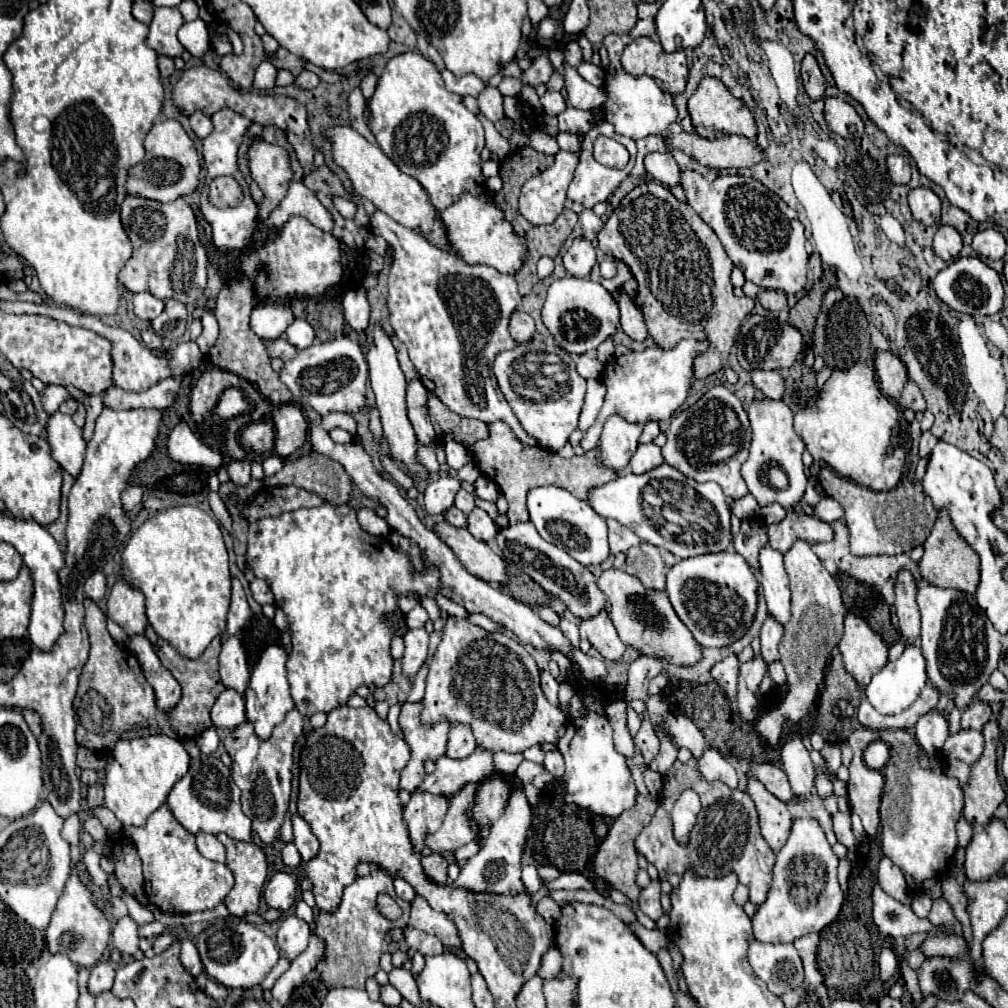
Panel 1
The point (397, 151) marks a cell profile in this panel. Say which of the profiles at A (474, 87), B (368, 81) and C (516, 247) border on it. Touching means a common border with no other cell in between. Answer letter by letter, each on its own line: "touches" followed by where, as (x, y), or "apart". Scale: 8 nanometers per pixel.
A: touches (446, 88)
B: touches (375, 89)
C: touches (460, 196)

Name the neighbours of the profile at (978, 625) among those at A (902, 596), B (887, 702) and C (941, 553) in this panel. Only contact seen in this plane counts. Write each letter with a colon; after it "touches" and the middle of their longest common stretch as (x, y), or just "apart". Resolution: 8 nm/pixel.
A: touches (919, 611)
B: touches (924, 659)
C: touches (947, 586)

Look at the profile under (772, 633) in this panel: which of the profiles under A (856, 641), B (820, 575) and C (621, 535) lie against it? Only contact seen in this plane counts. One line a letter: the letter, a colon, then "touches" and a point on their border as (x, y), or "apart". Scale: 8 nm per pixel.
A: apart
B: touches (779, 642)
C: apart

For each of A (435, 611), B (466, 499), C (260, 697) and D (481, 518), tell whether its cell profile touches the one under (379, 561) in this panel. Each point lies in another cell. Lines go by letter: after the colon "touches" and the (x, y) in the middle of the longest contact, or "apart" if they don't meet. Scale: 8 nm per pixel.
A: touches (425, 597)
B: apart
C: touches (288, 682)
D: apart

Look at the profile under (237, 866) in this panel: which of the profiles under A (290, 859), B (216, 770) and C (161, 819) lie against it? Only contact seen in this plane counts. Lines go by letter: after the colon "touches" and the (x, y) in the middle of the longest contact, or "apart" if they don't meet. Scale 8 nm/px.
A: apart
B: touches (232, 837)
C: touches (233, 880)

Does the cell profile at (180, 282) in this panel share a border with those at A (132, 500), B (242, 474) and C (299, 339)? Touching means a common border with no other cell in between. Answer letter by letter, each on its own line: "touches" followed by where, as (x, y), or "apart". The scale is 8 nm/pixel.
A: apart
B: apart
C: apart

